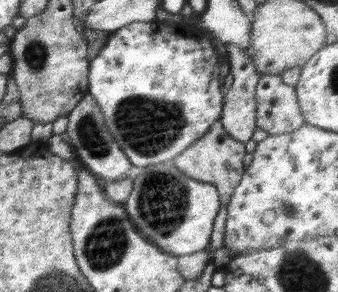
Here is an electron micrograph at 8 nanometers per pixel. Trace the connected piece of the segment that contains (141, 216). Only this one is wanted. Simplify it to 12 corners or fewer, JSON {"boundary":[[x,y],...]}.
{"boundary":[[174,162],[132,176],[130,221],[169,254],[209,245],[219,193]]}

